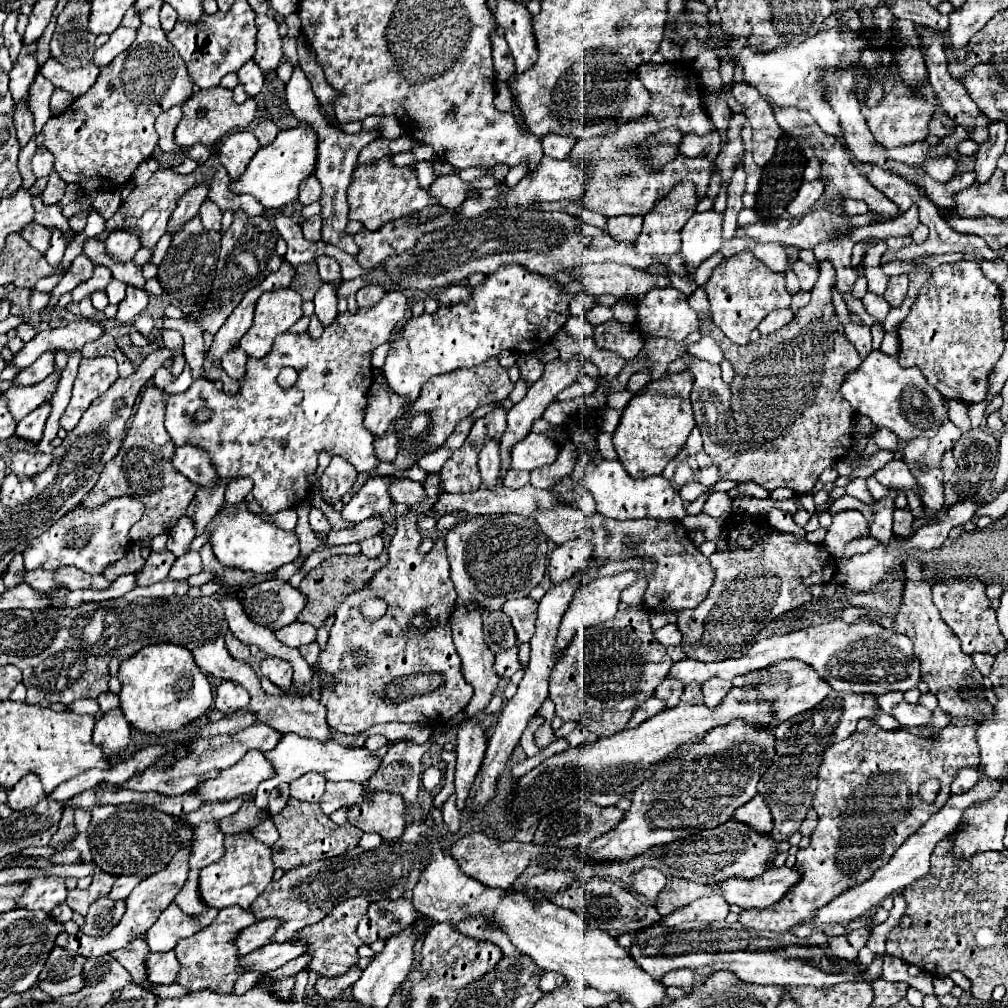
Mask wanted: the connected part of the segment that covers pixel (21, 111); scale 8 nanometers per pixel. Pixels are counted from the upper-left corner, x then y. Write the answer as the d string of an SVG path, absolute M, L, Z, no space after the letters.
M16 103L14 107L14 125L18 131L18 141L24 147L28 139L34 135L34 115L24 103Z

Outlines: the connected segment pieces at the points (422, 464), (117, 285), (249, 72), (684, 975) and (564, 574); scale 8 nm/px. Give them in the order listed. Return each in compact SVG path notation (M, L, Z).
M440 447L440 449L432 451L432 453L426 453L426 455L418 461L418 467L424 469L426 473L438 473L438 471L442 469L442 465L446 463L448 457L450 457L450 451L444 449L444 447Z
M116 279L106 287L106 295L108 295L110 303L120 303L124 299L124 291L126 291L126 285Z
M248 61L248 63L244 63L244 65L238 69L238 81L244 85L246 93L248 93L250 97L254 97L256 93L262 91L264 73L262 73L262 69L260 69L254 61Z
M676 969L672 973L666 973L662 977L662 983L664 985L676 985L676 987L682 987L682 989L690 991L692 985L694 985L694 973L690 969Z
M572 539L558 545L550 553L550 563L548 563L548 573L552 583L572 577L576 569L582 569L586 565L586 559L590 555L592 555L592 543L582 539Z

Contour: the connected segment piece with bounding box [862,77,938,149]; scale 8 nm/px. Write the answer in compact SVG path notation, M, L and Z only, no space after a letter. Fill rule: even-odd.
M896 77L896 87L892 89L892 93L884 95L884 101L878 109L862 109L864 119L874 135L874 139L884 145L884 147L898 147L898 145L908 145L908 143L916 143L922 141L928 135L928 121L934 115L936 109L936 97L930 91L930 83L924 87L924 99L916 97L906 85L902 85L900 77Z

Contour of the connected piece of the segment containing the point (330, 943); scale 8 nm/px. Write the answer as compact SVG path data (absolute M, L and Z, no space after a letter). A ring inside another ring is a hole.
M352 897L336 905L336 909L332 909L332 913L324 917L324 921L318 921L318 925L310 925L308 929L302 929L300 933L296 933L296 939L300 937L302 941L308 941L310 945L308 949L308 953L312 955L312 961L308 963L310 971L320 973L322 977L334 977L334 975L346 973L352 965L358 963L356 949L362 945L362 941L356 935L356 925L364 917L368 905L370 903L364 897Z

